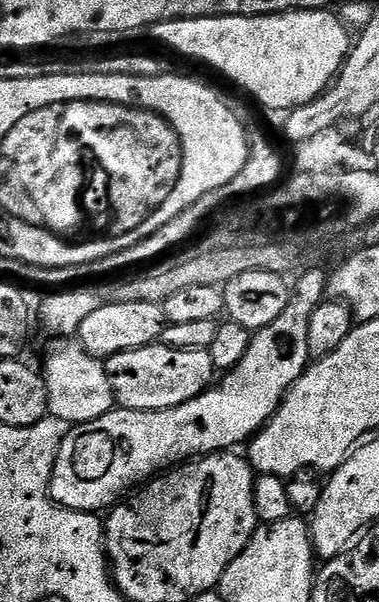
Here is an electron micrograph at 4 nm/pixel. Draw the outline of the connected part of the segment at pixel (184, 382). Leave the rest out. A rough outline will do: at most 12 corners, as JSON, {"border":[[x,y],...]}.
{"border":[[162,345],[110,355],[115,403],[173,409],[217,375],[207,350]]}

